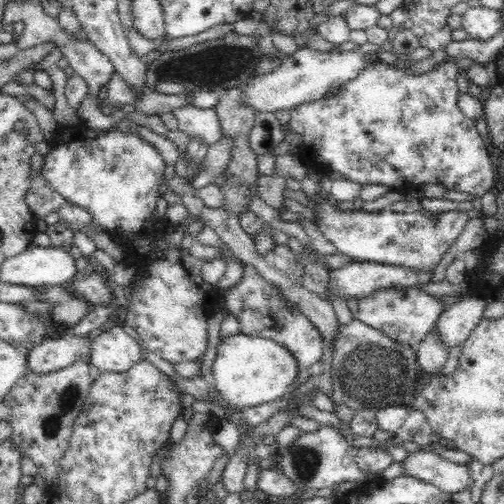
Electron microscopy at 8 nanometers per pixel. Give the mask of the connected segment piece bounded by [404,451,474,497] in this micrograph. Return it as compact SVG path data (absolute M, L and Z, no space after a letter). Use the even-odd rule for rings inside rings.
M431 451L412 453L404 462L406 475L428 481L451 497L457 492L471 491L474 486L467 465L450 462Z

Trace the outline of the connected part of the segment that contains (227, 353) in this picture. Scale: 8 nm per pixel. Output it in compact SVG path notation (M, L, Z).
M242 333L221 339L216 358L210 368L214 389L225 404L240 409L258 406L276 400L290 390L296 378L296 361L284 347L280 347L280 344Z

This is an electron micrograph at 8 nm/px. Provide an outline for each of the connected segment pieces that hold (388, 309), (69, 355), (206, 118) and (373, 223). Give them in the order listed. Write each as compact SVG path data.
M402 287L378 290L366 296L358 301L358 311L354 315L355 320L386 335L388 339L414 347L433 332L433 327L442 312L444 307L440 299L437 300L423 291L418 291L417 287Z
M58 337L56 339L49 338L43 344L32 348L28 353L28 358L26 358L26 374L49 374L70 364L82 360L90 360L90 346L92 346L92 341L86 337Z
M180 106L174 108L172 115L178 121L179 130L189 137L200 137L211 145L221 135L221 124L213 108L194 108Z
M325 201L314 212L321 224L320 231L336 245L339 254L347 254L354 261L399 266L414 272L434 270L471 219L467 211L458 210L422 213L410 209L395 212L387 208L369 212L360 208L353 212L342 212Z

